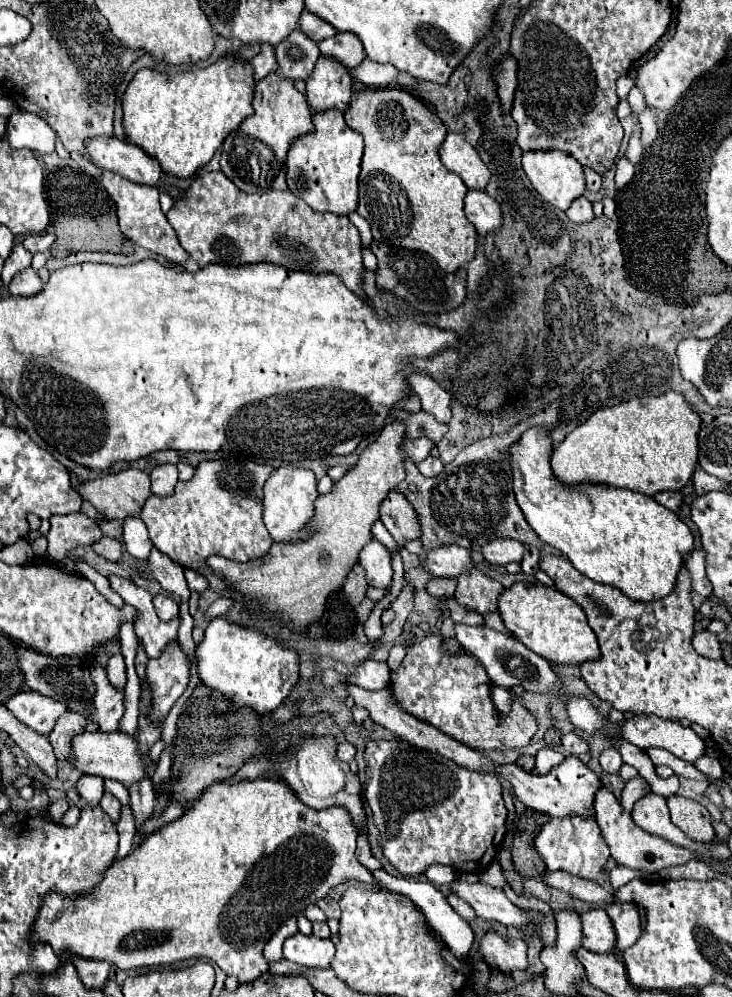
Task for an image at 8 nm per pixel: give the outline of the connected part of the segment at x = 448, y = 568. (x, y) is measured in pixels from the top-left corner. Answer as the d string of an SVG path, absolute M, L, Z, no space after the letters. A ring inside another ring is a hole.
M460 545L434 549L434 553L426 555L424 565L432 575L450 577L450 579L458 579L462 573L470 573L470 569L474 567L470 551Z

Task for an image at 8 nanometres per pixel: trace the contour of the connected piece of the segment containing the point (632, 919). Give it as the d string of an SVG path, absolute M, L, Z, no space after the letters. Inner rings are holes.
M610 903L606 913L616 929L616 949L624 951L634 945L642 933L642 921L634 903Z

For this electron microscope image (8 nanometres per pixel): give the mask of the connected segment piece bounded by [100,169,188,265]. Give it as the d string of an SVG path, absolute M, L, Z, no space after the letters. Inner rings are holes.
M102 169L102 175L100 175L100 183L106 187L108 195L112 197L112 201L116 203L116 211L118 211L118 221L120 221L120 231L126 239L134 241L136 245L144 247L144 249L150 249L158 255L164 255L166 259L174 261L174 263L180 263L184 265L186 259L188 259L188 253L182 249L182 245L178 243L178 237L174 233L174 229L170 227L166 215L162 213L160 209L160 203L158 203L158 189L156 187L150 187L150 185L138 185L138 183L132 183L132 181L126 181L124 177L118 177L110 171L104 171Z

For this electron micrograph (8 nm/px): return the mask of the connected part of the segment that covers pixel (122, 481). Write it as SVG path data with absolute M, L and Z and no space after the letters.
M122 469L120 473L110 473L104 477L96 477L94 481L78 481L74 489L80 493L80 497L88 503L92 503L100 515L106 519L118 519L124 521L128 515L138 515L140 507L150 495L150 477L148 473L140 469Z

